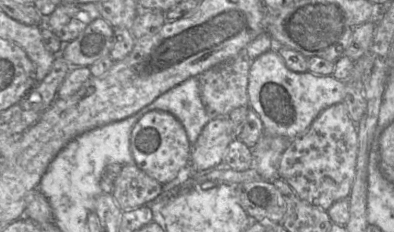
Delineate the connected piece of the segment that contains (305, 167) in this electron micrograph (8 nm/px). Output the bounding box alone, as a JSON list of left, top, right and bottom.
[277,102,358,211]

